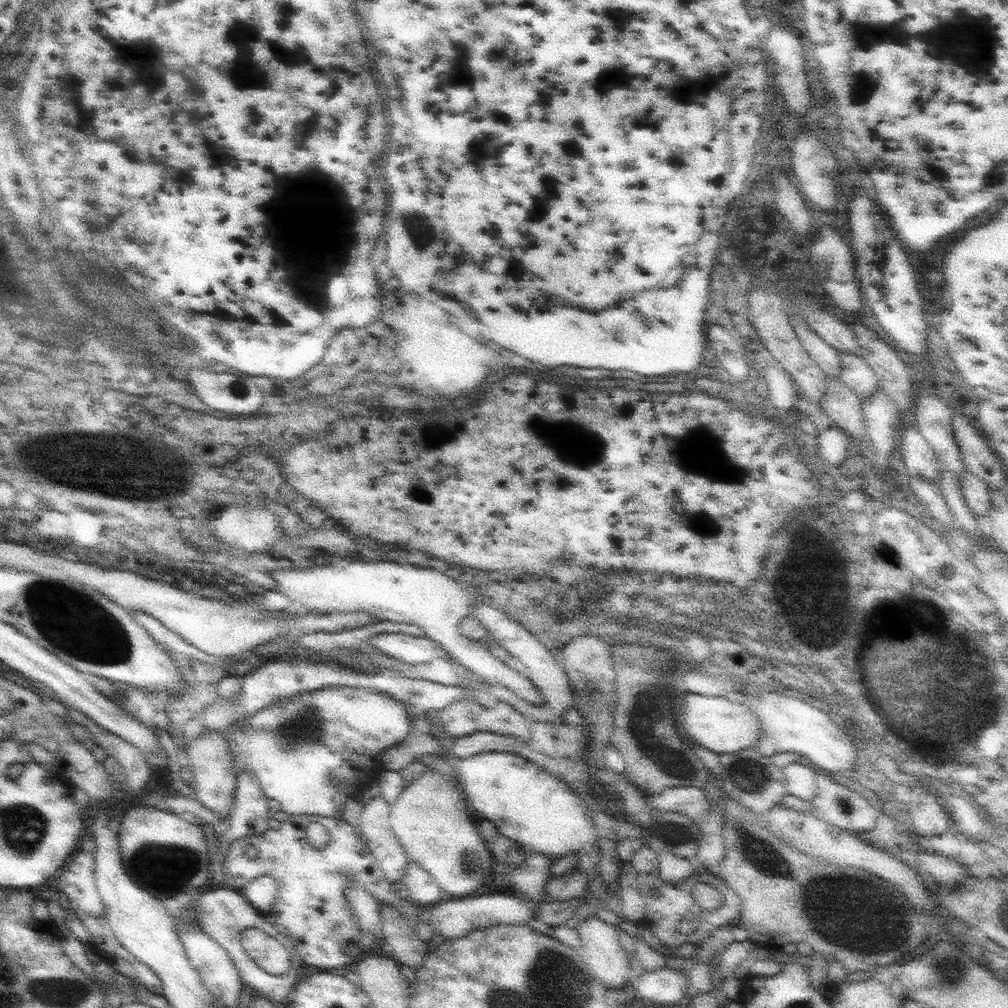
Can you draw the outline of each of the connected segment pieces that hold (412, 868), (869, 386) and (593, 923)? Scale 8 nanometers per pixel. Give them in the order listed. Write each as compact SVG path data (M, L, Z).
M409 860L407 864L399 888L407 894L407 898L413 904L419 904L419 906L437 904L445 896L439 884L433 880L433 876L427 870L423 870L419 864L415 864L413 860Z
M839 352L841 360L841 380L855 390L855 394L861 400L867 400L873 396L879 388L879 380L875 378L875 372L869 368L869 364L863 360L863 356L853 354L853 352Z
M589 916L587 920L583 920L577 928L579 940L583 944L583 956L585 956L585 964L587 970L607 988L607 992L611 994L613 990L619 990L625 982L629 982L629 978L635 976L635 972L631 972L631 960L633 956L627 954L621 944L619 944L619 928L603 922L599 916Z

